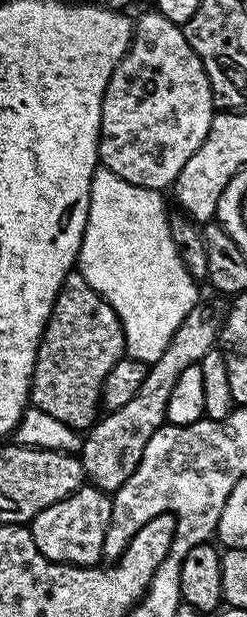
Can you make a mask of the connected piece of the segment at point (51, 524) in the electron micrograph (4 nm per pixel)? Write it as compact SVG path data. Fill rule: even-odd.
M84 486L69 494L61 502L53 502L29 525L33 542L45 558L62 564L76 564L82 568L95 566L104 559L105 534L111 524L112 497L99 488Z

